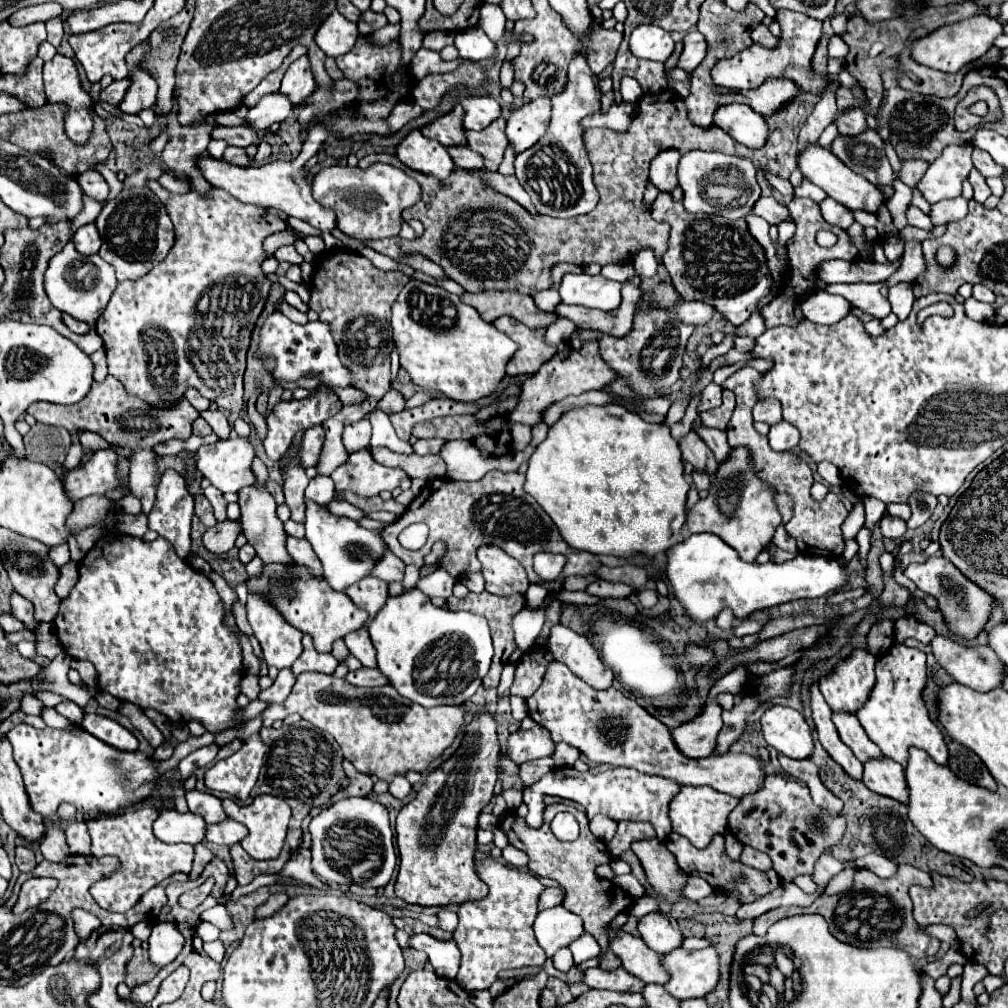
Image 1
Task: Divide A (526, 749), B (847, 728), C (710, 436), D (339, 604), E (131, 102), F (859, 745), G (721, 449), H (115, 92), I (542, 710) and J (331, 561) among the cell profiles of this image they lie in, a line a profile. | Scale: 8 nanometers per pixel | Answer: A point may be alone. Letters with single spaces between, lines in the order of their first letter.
A
B F
C G
D
E
H
I
J

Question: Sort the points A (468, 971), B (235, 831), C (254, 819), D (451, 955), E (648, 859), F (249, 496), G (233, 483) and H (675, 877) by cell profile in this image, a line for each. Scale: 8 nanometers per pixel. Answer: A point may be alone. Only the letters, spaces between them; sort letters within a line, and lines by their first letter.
A
B
C
D
E H
F
G

